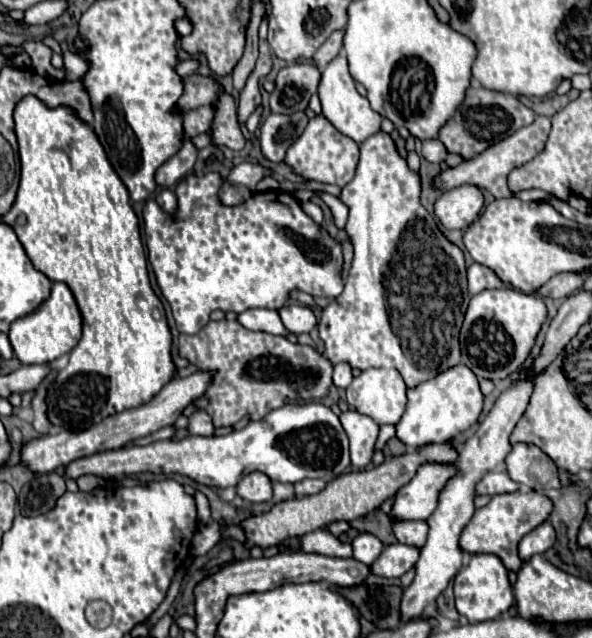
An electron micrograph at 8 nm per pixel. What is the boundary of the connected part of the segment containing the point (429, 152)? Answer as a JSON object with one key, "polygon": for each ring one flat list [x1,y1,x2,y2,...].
{"polygon":[[434,138,434,140,424,140,424,142,422,142,422,156,424,156,428,162,440,164,440,162,448,156,448,152,446,152,444,144]]}

